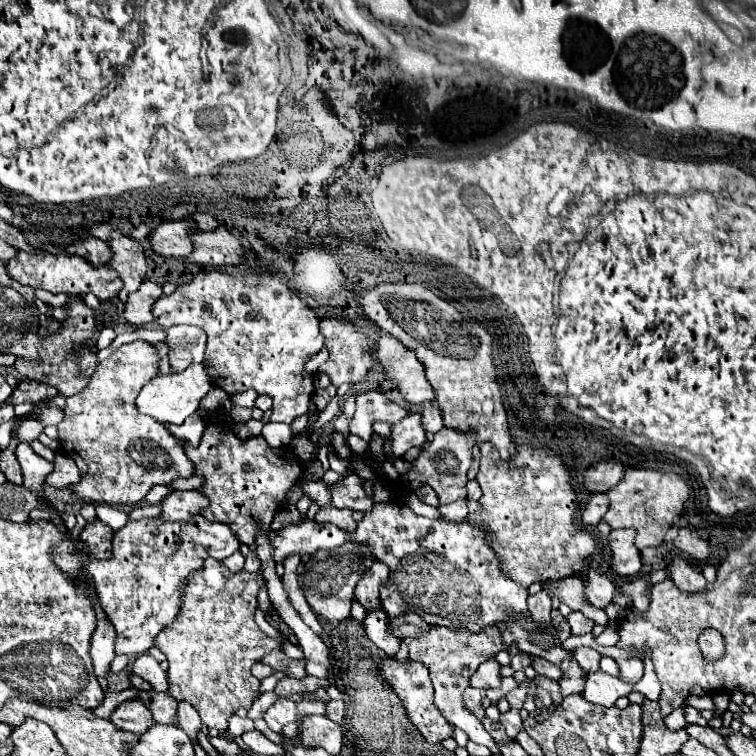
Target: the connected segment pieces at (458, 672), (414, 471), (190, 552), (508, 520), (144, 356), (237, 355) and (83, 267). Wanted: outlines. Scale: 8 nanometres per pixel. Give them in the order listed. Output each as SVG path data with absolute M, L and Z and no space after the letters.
M431 627L429 633L421 633L417 639L405 639L409 647L409 655L413 661L423 663L429 673L435 687L435 705L439 711L449 719L451 725L463 729L471 741L481 743L491 749L491 753L499 755L499 747L493 741L493 737L483 729L483 723L475 719L461 703L461 693L469 685L471 673L475 673L475 667L483 663L483 659L491 659L497 651L505 649L505 643L501 641L501 633L497 627L487 627L481 633L469 633L465 629L447 629L447 627Z
M443 427L441 431L435 433L431 445L423 449L417 459L411 461L411 471L405 475L403 483L409 489L419 489L421 485L429 485L437 493L439 503L453 503L457 499L467 499L465 471L469 467L471 467L471 435Z
M195 515L187 523L159 523L155 519L129 521L123 529L115 531L113 557L87 565L99 605L117 631L115 651L129 657L145 653L157 633L179 611L179 581L199 569L207 557L223 561L239 551L239 547L241 543L227 523L213 523L203 515Z
M491 443L481 445L481 467L475 481L481 485L481 509L469 513L471 527L485 533L487 545L495 551L501 573L521 587L535 581L577 575L583 559L595 549L587 529L575 523L575 493L567 469L557 453L543 453L519 447L515 461L503 461Z
M137 339L121 345L97 365L93 377L81 393L67 397L67 405L63 409L65 419L57 425L57 439L65 453L75 451L87 467L79 469L81 481L71 485L73 501L91 505L133 505L139 503L153 485L193 475L193 463L187 455L183 455L179 441L161 423L141 415L135 407L135 395L139 393L139 387L157 373L157 361L159 357L147 341Z
M255 259L245 271L231 275L221 271L197 273L173 295L161 297L153 315L161 327L203 327L207 333L203 367L211 381L225 393L247 389L267 393L273 399L271 421L291 423L299 417L299 403L311 401L313 377L305 373L305 363L325 345L319 317L263 259Z
M17 251L15 259L5 263L7 275L15 279L21 285L29 287L39 287L47 289L51 293L69 293L69 295L85 295L93 293L99 299L113 299L121 291L121 279L111 271L111 267L91 267L85 259L79 259L77 255L61 253L61 255L51 255L51 253L27 253L27 251Z

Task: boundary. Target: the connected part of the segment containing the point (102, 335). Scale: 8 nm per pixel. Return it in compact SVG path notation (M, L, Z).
M110 326L104 327L100 332L97 339L97 348L103 349L109 346L112 341L116 338L114 329Z

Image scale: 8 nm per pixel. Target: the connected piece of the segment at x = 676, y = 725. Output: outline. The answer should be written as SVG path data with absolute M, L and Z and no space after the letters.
M685 703L679 707L679 709L673 709L667 717L665 717L665 727L669 731L675 731L675 729L683 729L687 725L687 719L685 719Z

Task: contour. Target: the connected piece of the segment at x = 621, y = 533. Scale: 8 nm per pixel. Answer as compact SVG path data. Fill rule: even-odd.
M615 529L609 533L611 569L615 575L629 577L641 569L641 557L633 545L633 539L635 539L633 529Z

